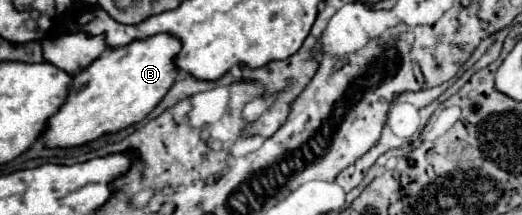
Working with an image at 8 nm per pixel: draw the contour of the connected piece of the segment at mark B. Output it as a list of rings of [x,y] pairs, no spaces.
[[[160,32],[146,40],[134,40],[126,46],[106,50],[92,66],[88,66],[88,70],[74,74],[74,84],[66,102],[60,106],[58,114],[48,120],[44,132],[46,146],[80,146],[106,132],[118,132],[140,122],[172,88],[180,72],[174,64],[180,48],[182,42],[174,34]]]

